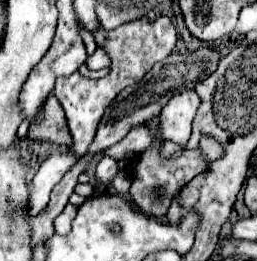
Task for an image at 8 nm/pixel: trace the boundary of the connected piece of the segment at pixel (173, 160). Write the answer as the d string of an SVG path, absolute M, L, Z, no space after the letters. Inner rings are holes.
M159 115L153 117L149 123L145 123L147 129L155 135L155 143L153 143L151 147L147 147L143 153L139 153L137 159L135 159L135 167L131 169L131 189L129 189L129 199L131 199L131 203L135 205L135 209L141 211L143 215L151 215L151 217L163 219L163 217L167 215L167 207L171 205L171 199L173 199L175 195L179 195L179 191L183 189L183 185L191 179L191 173L189 173L189 171L195 171L195 175L197 175L197 173L201 173L201 171L199 171L201 165L191 165L191 167L186 165L187 161L185 161L185 158L193 157L193 155L195 155L193 151L187 151L187 149L177 151L177 153L171 155L171 157L165 157L165 155L161 153L161 143L163 143L163 139L161 139L161 135L159 135L159 127L157 127L157 123L159 123ZM173 171L181 171L181 173L179 173L179 175L173 175ZM155 187L161 187L161 189L165 191L165 199L163 199L161 203L153 201L151 191L153 191Z

